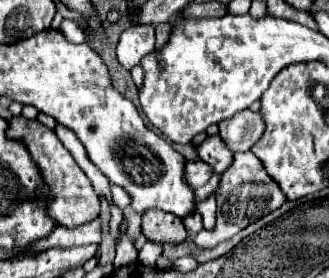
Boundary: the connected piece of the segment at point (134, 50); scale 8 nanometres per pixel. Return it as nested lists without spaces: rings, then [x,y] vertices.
[[[131,26],[121,34],[117,44],[117,58],[123,68],[131,70],[141,64],[141,58],[155,48],[155,28],[153,26]]]

